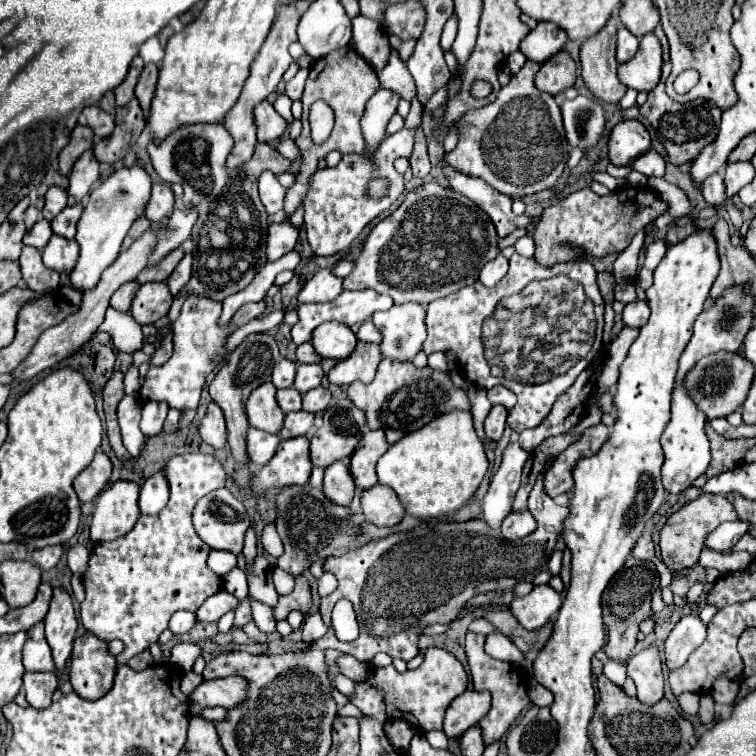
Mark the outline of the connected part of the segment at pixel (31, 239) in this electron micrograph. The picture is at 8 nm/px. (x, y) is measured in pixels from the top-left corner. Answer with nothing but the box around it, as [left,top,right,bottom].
[24,219,52,249]

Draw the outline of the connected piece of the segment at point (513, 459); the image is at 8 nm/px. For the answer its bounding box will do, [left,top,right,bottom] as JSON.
[482,443,530,529]

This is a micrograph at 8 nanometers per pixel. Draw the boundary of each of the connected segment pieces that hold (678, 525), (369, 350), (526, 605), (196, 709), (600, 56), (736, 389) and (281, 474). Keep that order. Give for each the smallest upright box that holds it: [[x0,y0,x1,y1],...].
[[660,493,738,571],[328,343,382,385],[510,585,562,629],[190,675,248,715],[580,15,626,103],[686,351,754,419],[250,437,310,497]]

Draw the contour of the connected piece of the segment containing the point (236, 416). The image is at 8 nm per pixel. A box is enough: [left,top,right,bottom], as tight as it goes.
[208,333,280,465]

